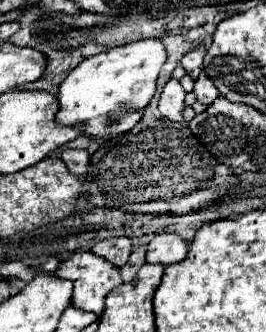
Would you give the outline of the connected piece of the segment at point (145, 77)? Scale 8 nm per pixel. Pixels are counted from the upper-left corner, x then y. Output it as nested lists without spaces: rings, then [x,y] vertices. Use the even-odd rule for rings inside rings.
[[[157,37],[131,41],[123,47],[111,47],[83,59],[59,87],[57,97],[61,107],[57,113],[57,123],[83,123],[85,133],[95,137],[93,147],[101,145],[111,135],[133,129],[155,93],[155,83],[165,59],[165,47]]]

